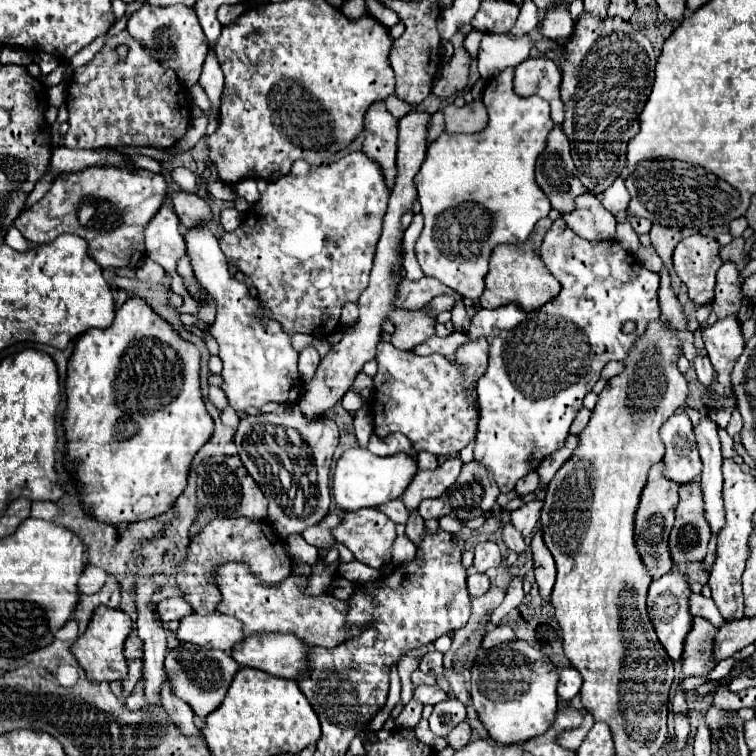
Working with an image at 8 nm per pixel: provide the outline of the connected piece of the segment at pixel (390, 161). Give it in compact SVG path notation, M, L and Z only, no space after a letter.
M384 100L374 102L364 118L364 152L380 162L388 188L392 190L396 176L398 120L388 112Z

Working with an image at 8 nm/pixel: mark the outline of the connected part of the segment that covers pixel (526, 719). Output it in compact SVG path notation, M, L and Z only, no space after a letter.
M514 640L492 650L480 650L472 666L472 704L482 726L498 744L520 744L540 736L558 710L556 666L526 642Z

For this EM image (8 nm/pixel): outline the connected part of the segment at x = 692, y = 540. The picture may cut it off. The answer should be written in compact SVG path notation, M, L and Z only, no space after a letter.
M698 482L680 486L676 522L670 532L668 548L674 564L704 560L710 542L710 526L704 518L704 500Z

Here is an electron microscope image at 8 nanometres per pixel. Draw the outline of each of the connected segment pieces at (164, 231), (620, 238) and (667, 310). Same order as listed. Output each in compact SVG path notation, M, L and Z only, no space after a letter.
M162 206L148 224L146 254L166 270L166 274L171 277L172 291L183 298L182 306L176 309L178 313L196 315L200 305L190 297L176 271L178 260L186 254L186 240L180 232L180 220L172 208Z
M626 220L626 224L618 222L616 226L615 240L618 244L622 244L627 252L634 255L641 245L639 235L633 230L632 226L630 226L628 220Z
M666 268L660 272L660 290L658 290L658 300L660 300L660 310L662 316L668 320L672 330L680 330L680 332L688 332L688 322L684 316L684 310L680 302L676 300L676 296L670 290L670 276L666 272Z

